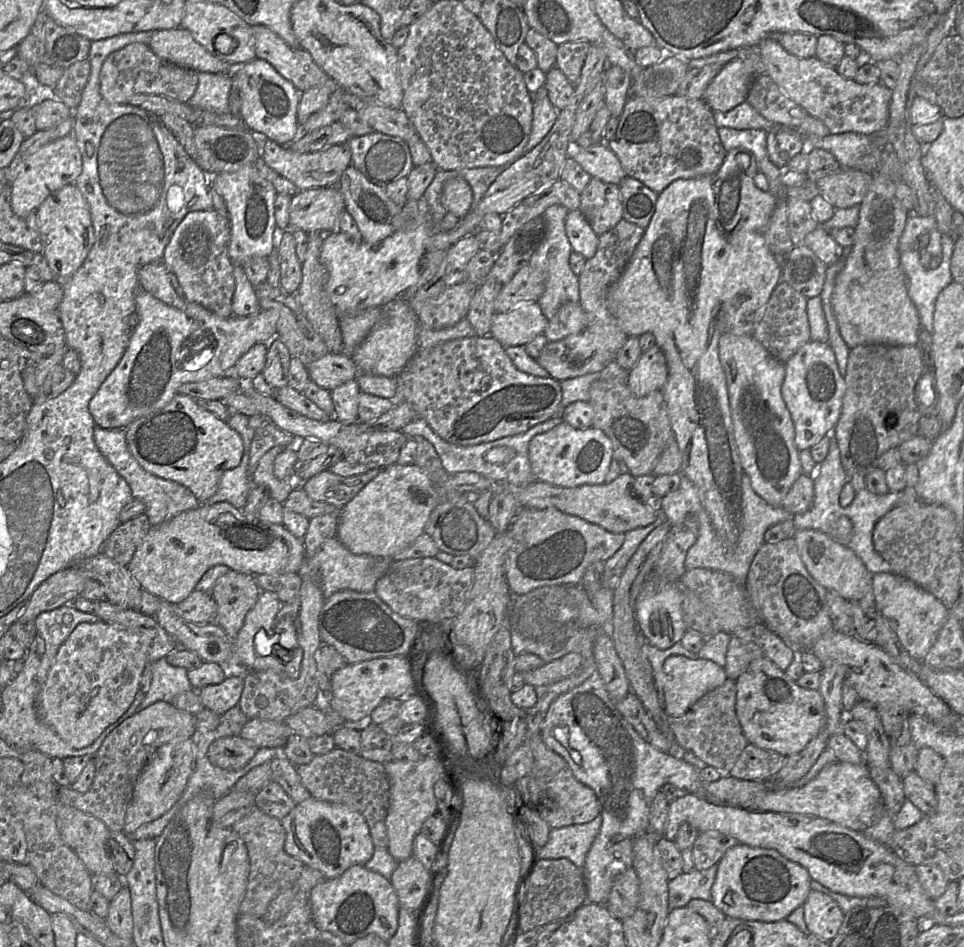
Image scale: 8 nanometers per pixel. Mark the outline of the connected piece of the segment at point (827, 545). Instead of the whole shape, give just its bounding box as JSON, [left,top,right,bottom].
[793,529,872,601]

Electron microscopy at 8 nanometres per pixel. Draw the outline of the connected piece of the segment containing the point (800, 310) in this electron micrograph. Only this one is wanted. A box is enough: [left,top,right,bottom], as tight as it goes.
[753,280,811,363]

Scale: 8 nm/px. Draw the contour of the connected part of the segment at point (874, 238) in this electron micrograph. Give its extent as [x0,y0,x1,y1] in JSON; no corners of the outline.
[831,175,921,349]

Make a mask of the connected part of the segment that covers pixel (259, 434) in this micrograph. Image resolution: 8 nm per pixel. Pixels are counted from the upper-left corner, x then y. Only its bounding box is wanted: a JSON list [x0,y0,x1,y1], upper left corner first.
[248,421,296,483]

